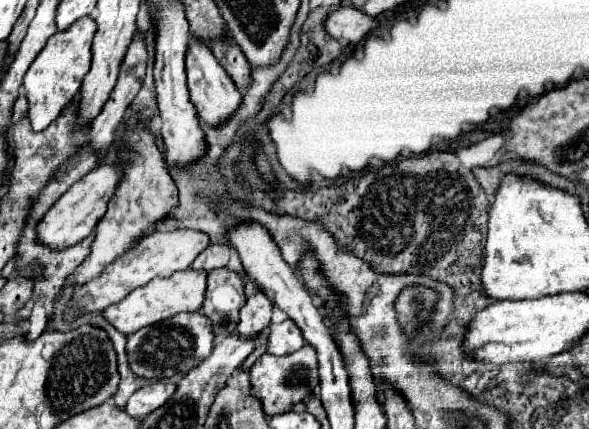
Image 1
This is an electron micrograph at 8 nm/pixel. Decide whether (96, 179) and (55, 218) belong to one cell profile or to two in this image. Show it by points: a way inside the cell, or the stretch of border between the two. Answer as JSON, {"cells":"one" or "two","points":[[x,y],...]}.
{"cells":"one","points":[[78,215]]}

